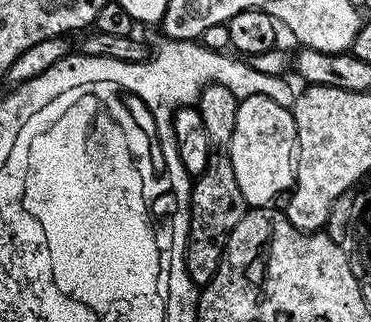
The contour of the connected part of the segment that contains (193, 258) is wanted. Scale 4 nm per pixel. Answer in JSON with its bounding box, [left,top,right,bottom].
[186,152,248,287]

